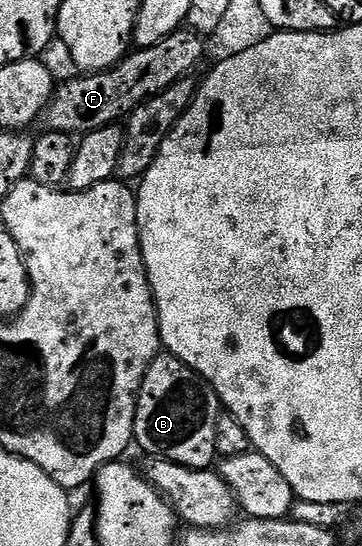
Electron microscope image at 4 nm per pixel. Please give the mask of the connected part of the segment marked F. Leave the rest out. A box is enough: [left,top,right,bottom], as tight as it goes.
[46,29,205,133]

